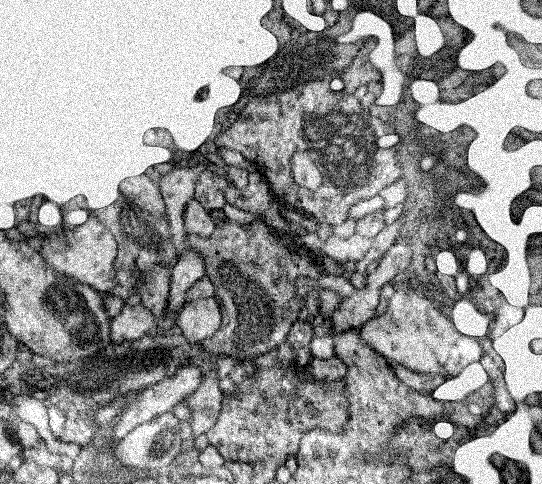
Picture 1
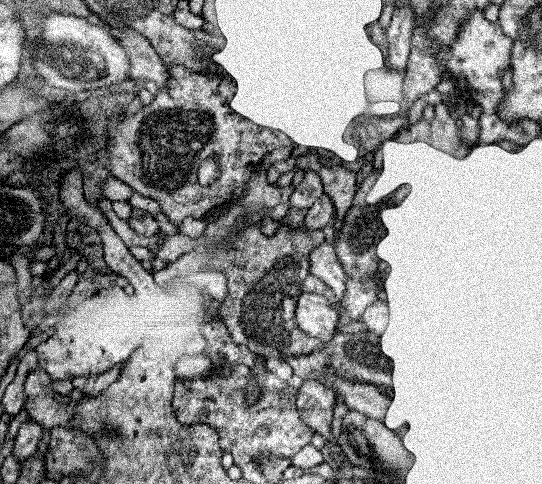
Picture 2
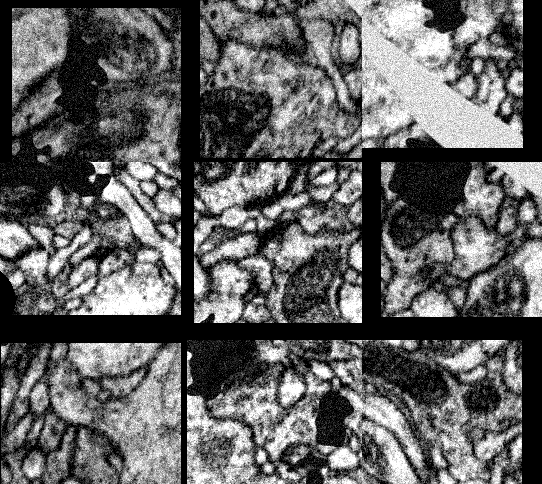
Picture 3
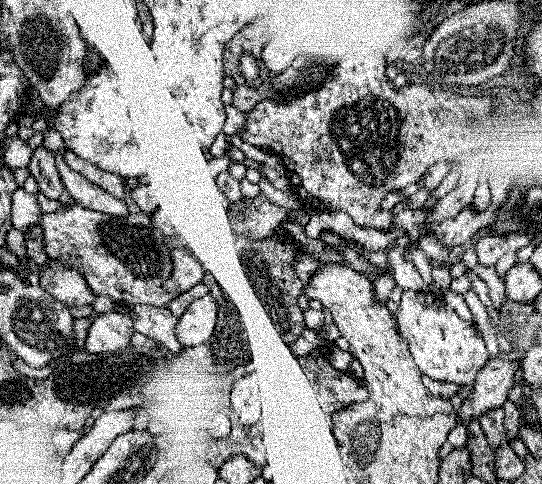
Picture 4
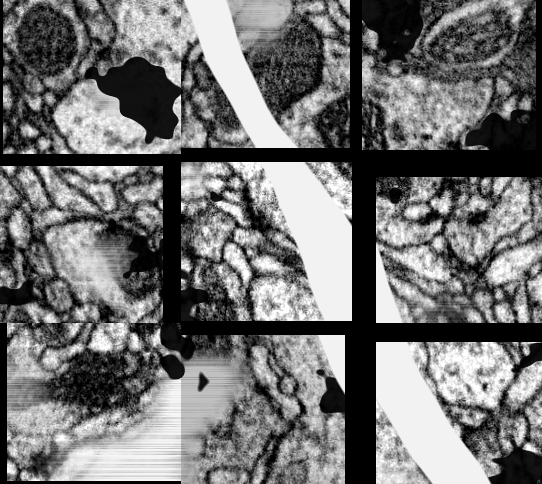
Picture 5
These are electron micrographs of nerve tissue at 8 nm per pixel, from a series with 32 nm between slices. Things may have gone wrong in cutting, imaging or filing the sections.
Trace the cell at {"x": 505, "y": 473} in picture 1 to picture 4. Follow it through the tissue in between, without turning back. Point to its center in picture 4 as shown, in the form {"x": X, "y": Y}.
{"x": 507, "y": 467}

